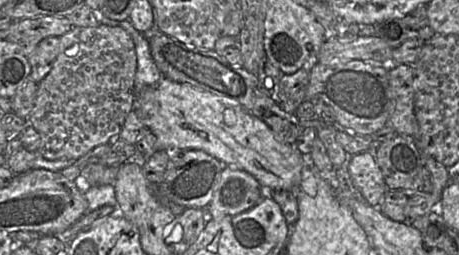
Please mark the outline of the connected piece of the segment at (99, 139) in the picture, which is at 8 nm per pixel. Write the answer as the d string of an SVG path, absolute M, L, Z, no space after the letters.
M99 24L95 27L72 27L68 32L59 37L59 52L53 67L46 77L38 84L35 104L31 111L28 124L32 125L40 136L40 146L36 154L48 160L78 160L97 146L108 143L112 136L118 136L124 126L125 120L134 110L135 101L135 76L137 72L137 55L135 44L130 34L122 27Z

